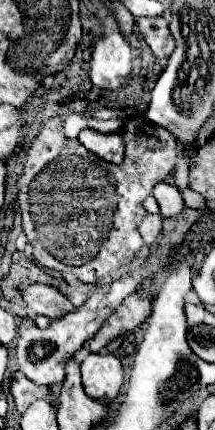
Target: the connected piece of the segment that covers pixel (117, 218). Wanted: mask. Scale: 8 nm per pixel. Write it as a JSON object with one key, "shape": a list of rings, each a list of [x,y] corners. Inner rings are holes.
{"shape":[[[54,116],[46,122],[46,126],[26,150],[24,170],[18,178],[18,204],[22,212],[24,234],[28,236],[32,256],[40,266],[72,274],[82,282],[98,284],[110,272],[118,270],[124,264],[130,264],[144,246],[144,240],[138,232],[138,224],[146,216],[142,204],[152,194],[154,186],[168,180],[170,172],[174,170],[178,142],[176,138],[172,138],[172,134],[168,134],[168,130],[146,124],[146,118],[142,116],[128,118],[122,136],[126,144],[124,162],[110,164],[88,152],[76,138],[66,138],[62,132],[62,118]]]}

